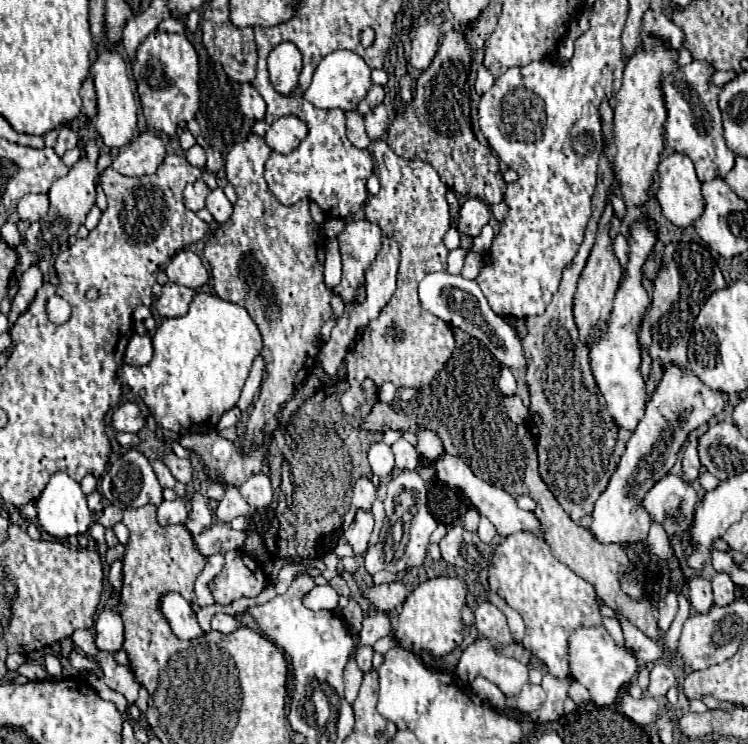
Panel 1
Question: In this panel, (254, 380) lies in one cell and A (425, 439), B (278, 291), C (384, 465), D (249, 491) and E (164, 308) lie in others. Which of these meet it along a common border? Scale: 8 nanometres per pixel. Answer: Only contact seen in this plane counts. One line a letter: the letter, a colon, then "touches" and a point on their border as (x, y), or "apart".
A: apart
B: touches (264, 366)
C: apart
D: apart
E: apart

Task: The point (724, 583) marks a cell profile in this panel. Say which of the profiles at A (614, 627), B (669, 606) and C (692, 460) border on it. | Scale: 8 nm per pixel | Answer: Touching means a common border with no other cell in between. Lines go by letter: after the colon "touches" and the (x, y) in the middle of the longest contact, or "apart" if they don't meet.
A: apart
B: apart
C: apart

